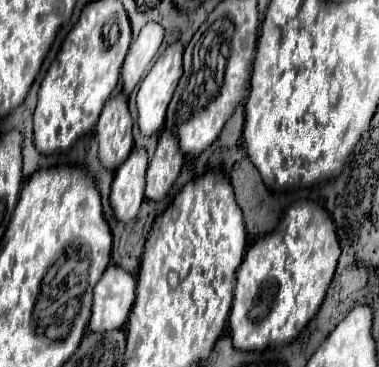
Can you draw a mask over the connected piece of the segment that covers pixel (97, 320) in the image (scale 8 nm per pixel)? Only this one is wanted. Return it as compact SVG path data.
M110 264L94 290L94 304L88 328L106 332L122 328L134 304L136 280L120 266Z

